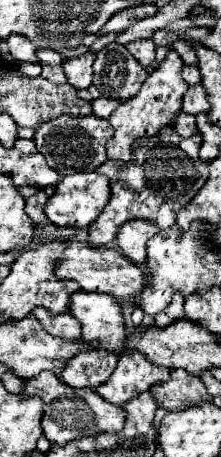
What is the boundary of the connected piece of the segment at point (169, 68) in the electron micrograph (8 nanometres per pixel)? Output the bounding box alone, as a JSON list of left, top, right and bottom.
[107,53,189,163]

